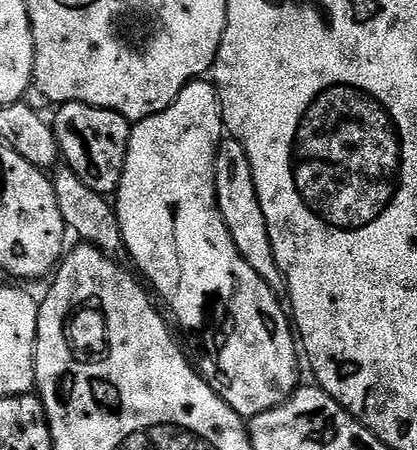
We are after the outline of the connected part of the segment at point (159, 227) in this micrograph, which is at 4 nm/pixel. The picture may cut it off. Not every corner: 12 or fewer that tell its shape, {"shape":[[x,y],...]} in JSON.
{"shape":[[192,81],[132,126],[124,252],[240,417],[297,392],[295,329],[217,206]]}

